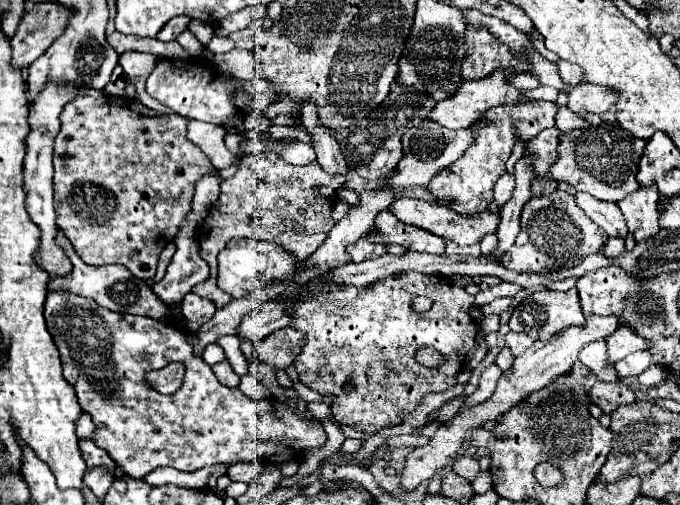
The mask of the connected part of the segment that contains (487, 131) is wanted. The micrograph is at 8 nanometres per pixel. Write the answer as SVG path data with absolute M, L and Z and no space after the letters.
M534 101L526 105L502 105L502 109L490 109L490 113L486 113L486 121L490 123L484 127L476 125L478 139L474 141L474 145L466 149L466 153L454 165L450 165L450 169L442 169L442 173L438 173L438 177L434 177L434 181L430 181L426 189L446 205L448 201L452 201L452 209L466 217L486 211L488 203L494 201L492 199L494 183L506 171L504 163L514 147L514 129L518 127L522 141L528 141L536 137L540 131L554 127L556 111L558 105L548 101Z

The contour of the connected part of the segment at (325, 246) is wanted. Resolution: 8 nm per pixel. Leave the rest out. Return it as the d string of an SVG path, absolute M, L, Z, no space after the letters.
M392 189L362 191L360 203L350 207L346 219L340 219L340 221L332 227L332 231L326 235L324 243L322 243L322 245L316 249L316 253L308 259L310 269L314 269L314 277L318 277L318 275L322 275L322 273L328 273L328 271L334 269L334 267L342 267L342 265L352 263L352 257L350 257L350 253L346 253L346 247L352 245L352 243L356 243L362 235L366 235L366 233L372 229L374 217L376 217L380 211L384 211L384 209L388 209L388 207L392 205L392 197L394 197L394 191L392 191Z

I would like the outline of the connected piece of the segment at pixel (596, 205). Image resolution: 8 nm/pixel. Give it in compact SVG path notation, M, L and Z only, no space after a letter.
M557 181L558 189L576 194L576 201L582 207L582 211L594 221L598 223L610 237L626 237L628 235L628 227L626 221L622 217L622 211L618 209L616 203L610 201L598 201L596 197L590 197L588 193L576 193L574 187L564 181Z

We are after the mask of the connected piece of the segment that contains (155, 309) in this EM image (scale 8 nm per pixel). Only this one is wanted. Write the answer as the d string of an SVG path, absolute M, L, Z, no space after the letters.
M58 229L56 235L56 245L64 251L64 255L70 259L72 263L72 271L66 275L50 275L50 283L48 283L48 291L68 291L80 297L88 297L94 299L96 303L100 303L102 307L110 309L110 311L118 311L118 313L130 313L130 315L148 315L154 319L170 319L170 311L168 307L152 293L152 289L136 279L124 265L104 265L104 267L94 267L94 265L86 265L78 253L74 251L72 243L68 241L68 237L62 233L62 229Z

